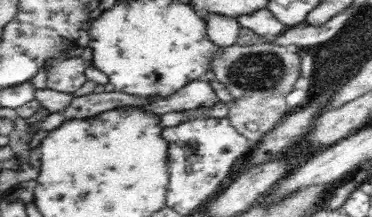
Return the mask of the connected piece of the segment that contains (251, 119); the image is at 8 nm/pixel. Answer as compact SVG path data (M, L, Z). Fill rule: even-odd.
M236 42L223 47L212 60L212 72L237 101L228 105L228 120L255 144L290 113L286 96L301 76L300 56L299 52L290 52L274 42L253 45Z

